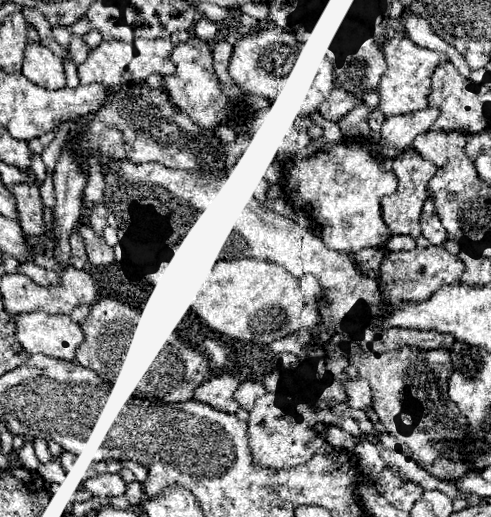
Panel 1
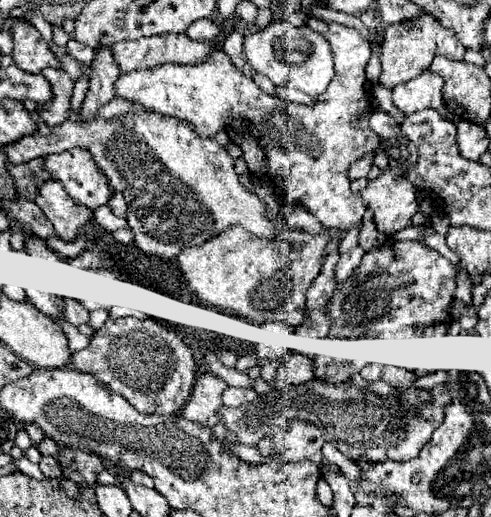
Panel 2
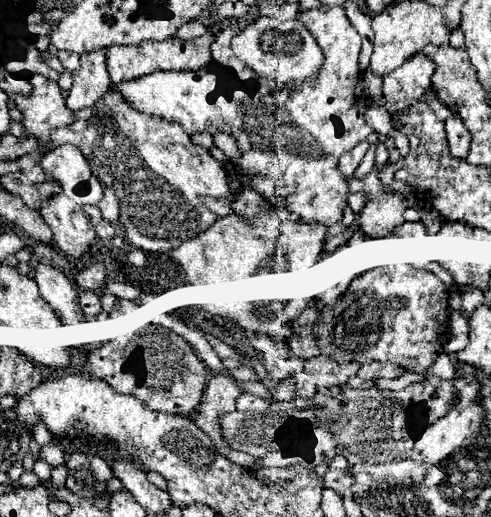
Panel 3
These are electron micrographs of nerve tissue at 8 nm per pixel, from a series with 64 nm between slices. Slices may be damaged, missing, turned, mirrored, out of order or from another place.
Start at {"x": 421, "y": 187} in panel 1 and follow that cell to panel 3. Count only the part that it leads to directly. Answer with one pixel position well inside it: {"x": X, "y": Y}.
{"x": 384, "y": 212}

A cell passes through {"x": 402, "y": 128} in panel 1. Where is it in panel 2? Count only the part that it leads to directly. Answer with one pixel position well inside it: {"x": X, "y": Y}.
{"x": 423, "y": 93}

